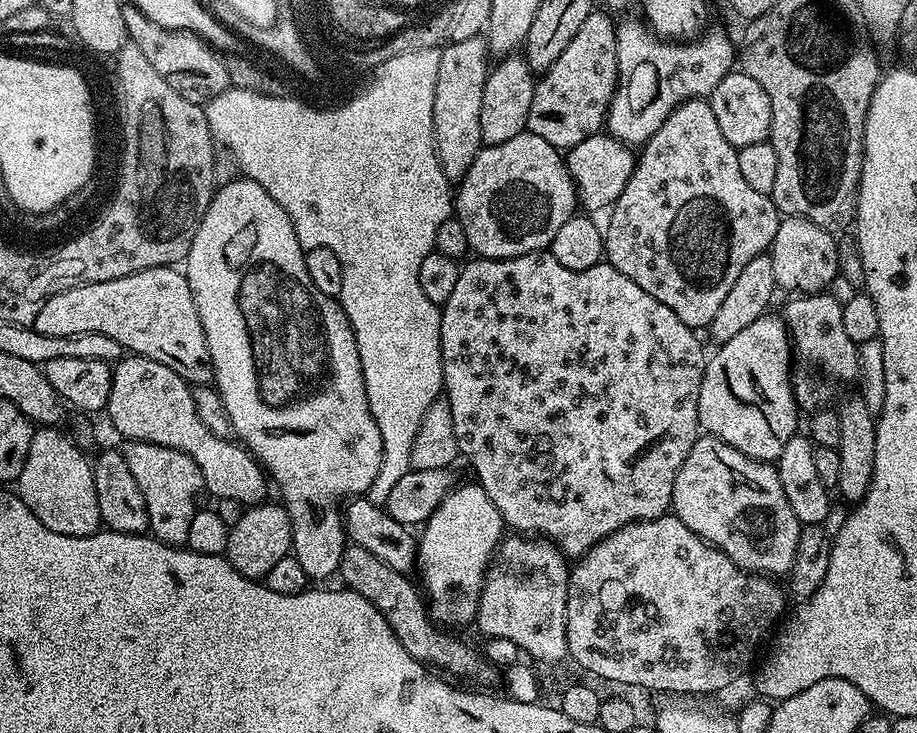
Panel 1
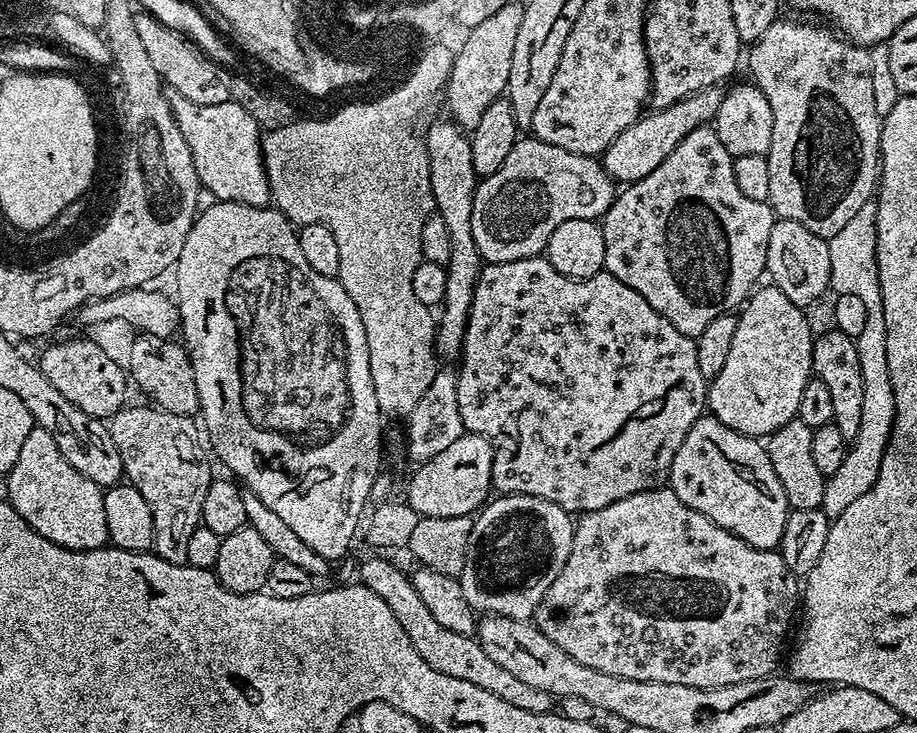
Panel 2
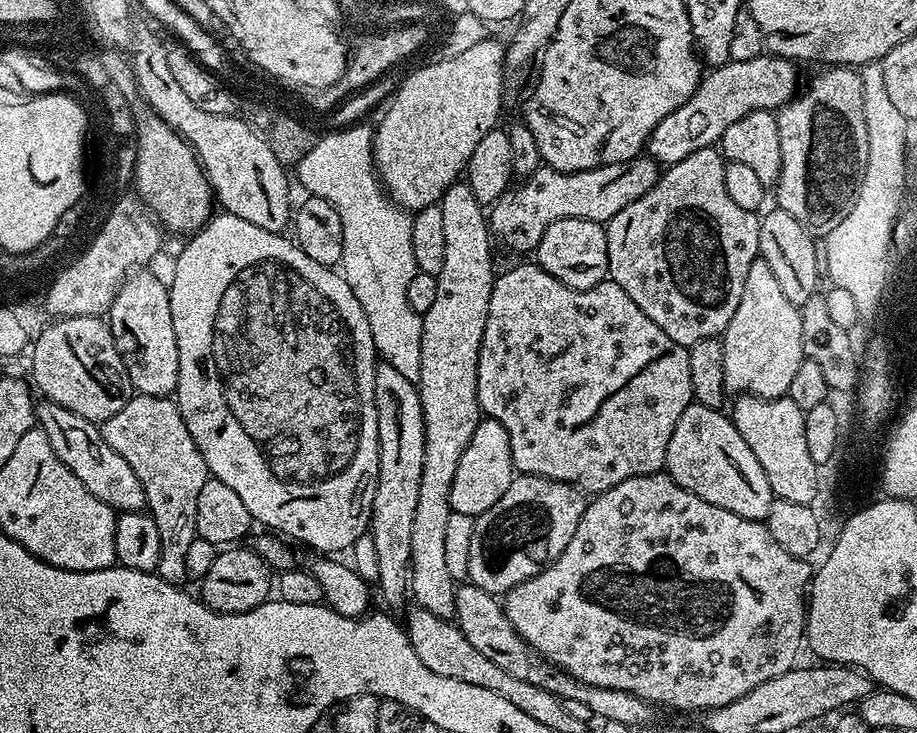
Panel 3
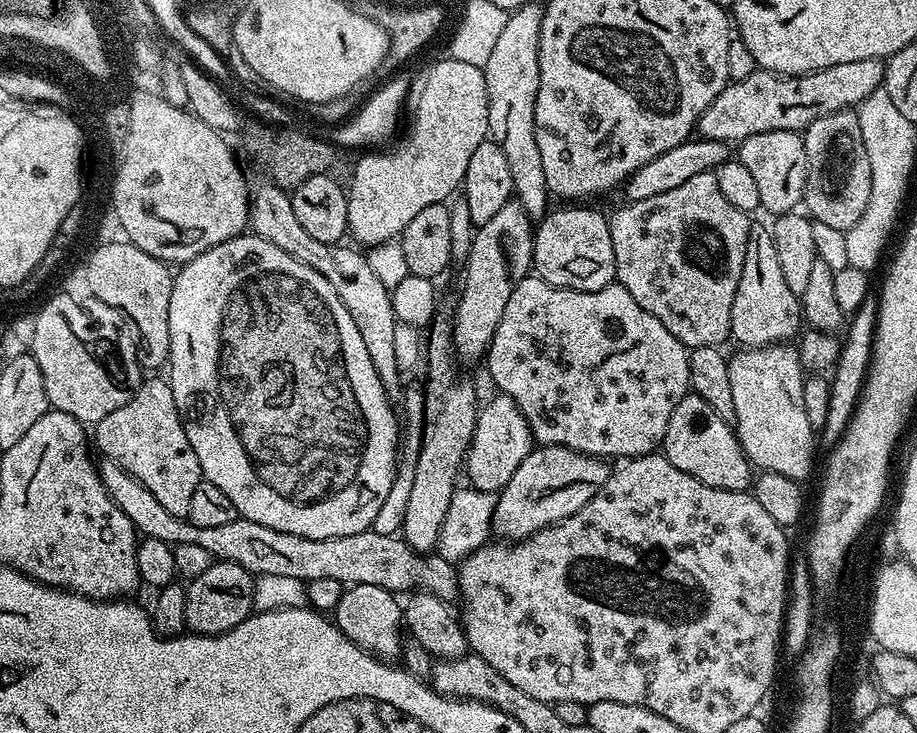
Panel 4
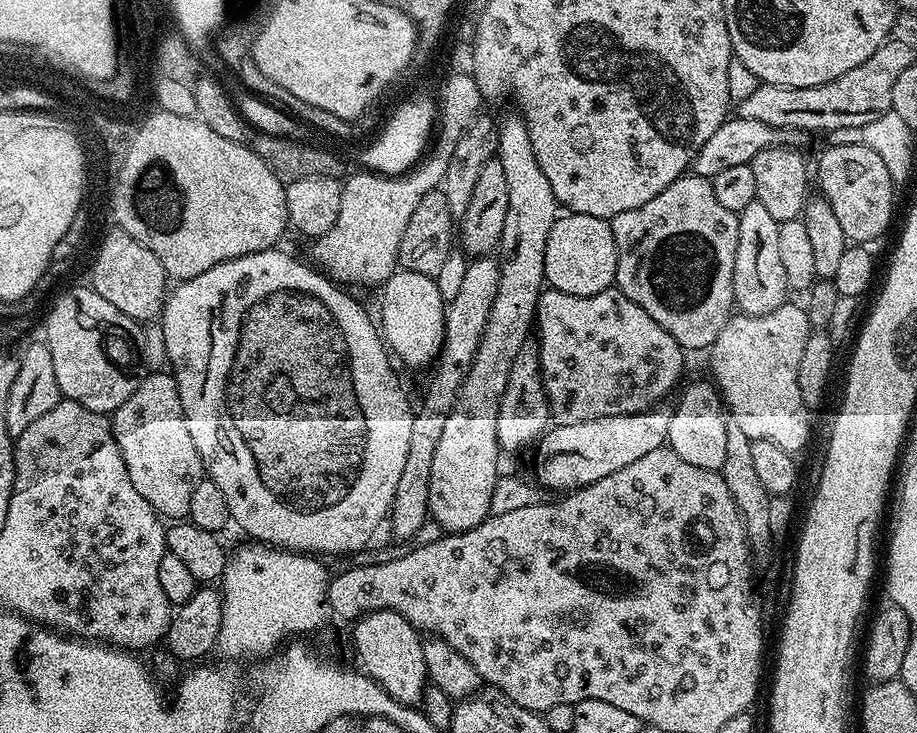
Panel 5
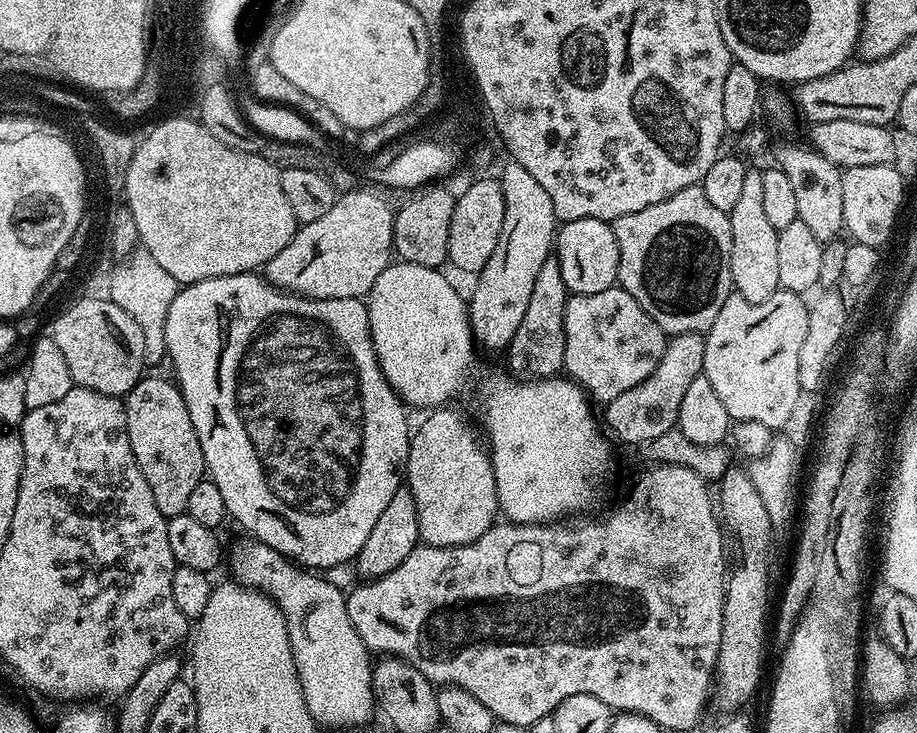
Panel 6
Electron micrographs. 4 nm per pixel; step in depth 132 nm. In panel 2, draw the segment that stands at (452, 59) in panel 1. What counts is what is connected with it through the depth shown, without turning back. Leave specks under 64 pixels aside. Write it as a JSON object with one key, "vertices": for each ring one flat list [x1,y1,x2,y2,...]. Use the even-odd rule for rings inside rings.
{"vertices":[[451,119,436,120,429,126,426,147,434,212,442,218,442,222,446,222,446,227,450,229,450,262,446,266,448,273,444,303,438,312,435,349,437,357,456,358,464,351,468,315,470,306,474,302,474,290,482,267,480,251,474,242,472,229,474,194,478,177,474,170,474,158,470,155,469,133]]}

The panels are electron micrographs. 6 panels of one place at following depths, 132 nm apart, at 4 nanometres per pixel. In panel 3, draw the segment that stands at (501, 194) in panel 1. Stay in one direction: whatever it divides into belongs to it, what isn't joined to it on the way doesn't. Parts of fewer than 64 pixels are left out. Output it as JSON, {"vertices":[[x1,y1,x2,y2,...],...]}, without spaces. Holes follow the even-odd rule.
{"vertices":[[641,154,621,164,581,172,559,172,542,166,522,182,509,187,490,208,490,231,497,241,516,252,535,253,544,231,562,218,582,218,599,224,612,220,618,210,638,202,658,181,662,168,651,156]]}

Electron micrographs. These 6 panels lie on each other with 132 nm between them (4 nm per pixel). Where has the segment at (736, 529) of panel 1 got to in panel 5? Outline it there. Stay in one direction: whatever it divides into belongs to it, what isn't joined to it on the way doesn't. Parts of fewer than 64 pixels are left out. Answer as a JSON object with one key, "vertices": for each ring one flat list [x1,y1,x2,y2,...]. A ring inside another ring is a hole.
{"vertices":[[705,380,683,385,684,393,681,394,676,408,671,409,667,447,671,448,674,454,678,454,682,462,690,462,690,466,702,466,702,470,719,472,722,462,726,462,726,426,729,417,715,383]]}

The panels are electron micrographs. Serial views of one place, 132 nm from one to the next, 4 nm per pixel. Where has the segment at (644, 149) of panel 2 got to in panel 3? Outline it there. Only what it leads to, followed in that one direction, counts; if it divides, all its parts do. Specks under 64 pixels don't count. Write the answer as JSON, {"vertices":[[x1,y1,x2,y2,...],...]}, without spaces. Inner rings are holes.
{"vertices":[[771,54,750,58,747,62,729,60,726,64,713,67,709,71,712,73,701,79,694,94,690,94,690,98,682,102,674,114,666,114,666,118,658,122,646,145,647,155,661,166,677,164,698,150,719,145,722,134,726,134,738,118,746,118,746,114,758,110,776,112,783,108,801,87,796,68,793,61]]}

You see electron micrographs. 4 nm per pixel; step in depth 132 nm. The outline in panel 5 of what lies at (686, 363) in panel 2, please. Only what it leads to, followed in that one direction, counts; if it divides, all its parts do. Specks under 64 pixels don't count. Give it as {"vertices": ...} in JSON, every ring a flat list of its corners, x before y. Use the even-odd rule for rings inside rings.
{"vertices":[[615,286,602,290,593,296,575,296,574,294,559,292,556,288,548,288,541,292,538,302,536,303,534,336,538,341,540,350,540,374,542,376,542,382,544,383,546,398,548,399,548,407,551,415,561,424,586,422,587,420,602,418,603,416,622,416,624,414,645,412,647,408,657,407,657,405,663,401,660,399,662,399,676,383,678,383,677,385,681,383,680,375,684,372,685,349,680,347,677,340,670,338,670,334,666,334,666,330,662,330,662,326,658,326,658,322,654,322,654,318,650,318,650,314,646,314,646,310,642,310,642,306,638,306,638,302,626,298,626,294,622,294,620,289]]}

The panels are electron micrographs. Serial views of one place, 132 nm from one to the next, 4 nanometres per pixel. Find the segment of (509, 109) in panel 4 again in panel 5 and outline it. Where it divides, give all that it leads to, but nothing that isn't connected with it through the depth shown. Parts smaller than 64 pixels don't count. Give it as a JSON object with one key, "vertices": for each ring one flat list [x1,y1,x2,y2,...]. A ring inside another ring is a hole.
{"vertices":[[519,111,504,112,496,120,498,144,496,156,502,162,502,171,506,174,506,187,510,193,510,206,506,210,506,226,502,226,502,238,498,249,498,259,500,261,500,277,498,278,498,294,494,294,494,306,490,306,490,318,486,318,486,330,482,342,478,342,478,354,474,354,474,366,470,366,470,374,466,374,466,382,462,382,458,398,446,418,446,426,442,426,442,435,438,438,438,447,434,450,434,466,430,468,430,498,428,499,428,511,431,519,440,524,445,533,465,532,474,526,478,526,487,520,491,513,491,496,494,494,495,482,502,475,500,468,500,443,498,442,498,406,502,402,502,394,506,394,506,381,510,379,510,366,514,366,514,357,518,355,518,350,522,350,524,344,529,343,530,333,534,328,536,319,536,303,540,293,545,291,546,281,544,279,544,267,546,266,546,238,550,238,550,226,554,226,558,215,558,205,554,198,554,190,550,190,550,181,546,179,546,174,542,174,542,166,538,166,538,158,534,158,534,146,530,146,530,130,526,130,526,122]]}

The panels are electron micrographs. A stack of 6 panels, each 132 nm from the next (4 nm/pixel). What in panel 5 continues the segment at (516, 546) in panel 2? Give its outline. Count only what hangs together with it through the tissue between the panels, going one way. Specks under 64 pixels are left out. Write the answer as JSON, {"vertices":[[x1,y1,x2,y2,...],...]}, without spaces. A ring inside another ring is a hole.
{"vertices":[[657,406,638,414,603,416,573,424,557,423,549,427,535,445,535,483,548,492,556,492,552,494,567,494,598,482,598,478,606,478,606,474,614,474,614,470,622,470,622,466,638,462,638,458,650,454,650,450,665,447,671,417,672,413,667,407]]}

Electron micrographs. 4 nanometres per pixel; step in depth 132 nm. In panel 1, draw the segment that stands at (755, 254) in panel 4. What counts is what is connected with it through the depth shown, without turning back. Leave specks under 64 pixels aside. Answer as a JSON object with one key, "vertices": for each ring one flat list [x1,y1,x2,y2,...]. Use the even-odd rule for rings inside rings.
{"vertices":[[779,315,760,316,746,330,742,330,730,342,719,345,716,353,707,357,702,374,702,386,698,394,698,414,700,428,709,436,716,436,722,442,742,450,755,460,775,462,779,460,786,442,797,435,796,396,792,392,792,342,788,335,788,325]]}

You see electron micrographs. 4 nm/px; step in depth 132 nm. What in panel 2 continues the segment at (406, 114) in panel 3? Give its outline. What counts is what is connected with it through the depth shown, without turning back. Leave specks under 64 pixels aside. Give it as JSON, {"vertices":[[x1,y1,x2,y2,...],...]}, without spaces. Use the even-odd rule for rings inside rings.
{"vertices":[[509,2,498,10,486,22,478,22,478,26,467,29,464,45,461,46,460,52,455,53,452,61,452,73,448,76,446,93,448,92,448,108,451,119,459,124,465,130,471,130,478,126,478,120,482,118,490,102,501,99,505,95,508,79,510,78,510,58,514,55,514,41,518,38,518,26,522,26,522,14,524,13,524,4,518,2]]}

